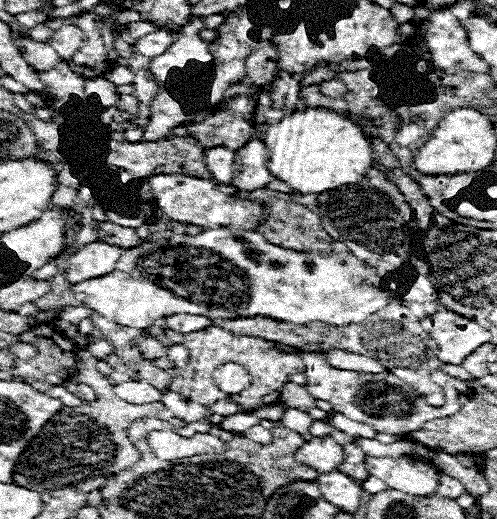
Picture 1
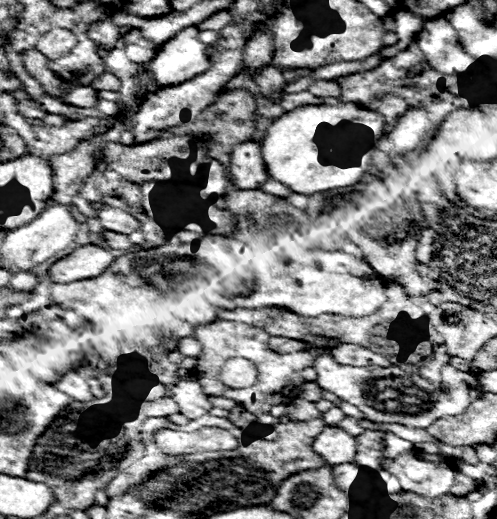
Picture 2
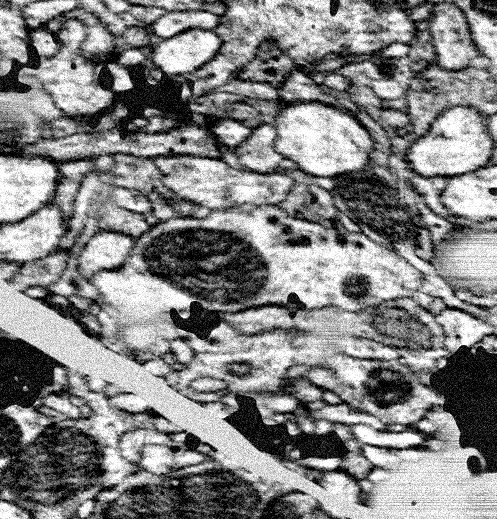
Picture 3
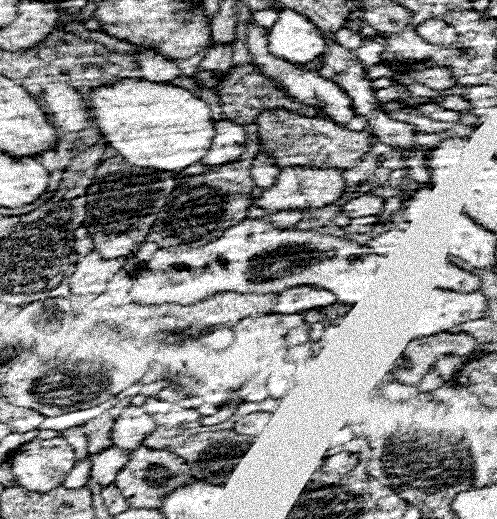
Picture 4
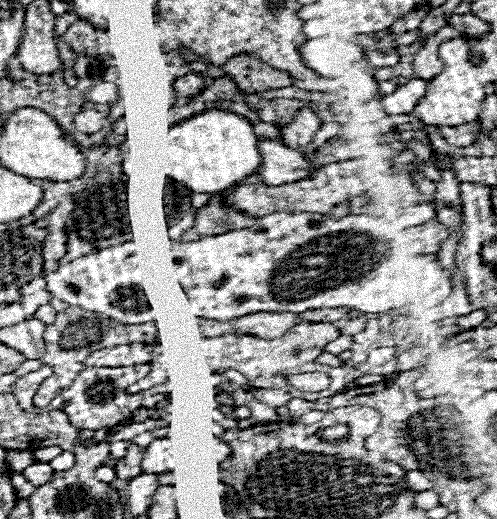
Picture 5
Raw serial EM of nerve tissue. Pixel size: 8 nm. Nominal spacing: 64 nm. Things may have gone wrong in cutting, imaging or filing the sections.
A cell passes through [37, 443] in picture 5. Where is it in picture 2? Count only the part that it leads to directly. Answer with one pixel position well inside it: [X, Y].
[490, 414]

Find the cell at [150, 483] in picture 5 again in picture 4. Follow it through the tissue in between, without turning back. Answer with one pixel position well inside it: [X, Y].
[104, 467]

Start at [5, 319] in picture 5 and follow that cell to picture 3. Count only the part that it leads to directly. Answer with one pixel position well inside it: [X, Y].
[373, 201]

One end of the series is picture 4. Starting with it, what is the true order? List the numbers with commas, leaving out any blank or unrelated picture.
4, 2, 1, 3, 5

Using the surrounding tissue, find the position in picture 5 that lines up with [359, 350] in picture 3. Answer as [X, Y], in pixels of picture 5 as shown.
[128, 357]

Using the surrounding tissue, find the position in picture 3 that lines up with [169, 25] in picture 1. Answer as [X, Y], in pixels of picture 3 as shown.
[180, 8]

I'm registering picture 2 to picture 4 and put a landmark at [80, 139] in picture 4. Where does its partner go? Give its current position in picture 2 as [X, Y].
[405, 156]

